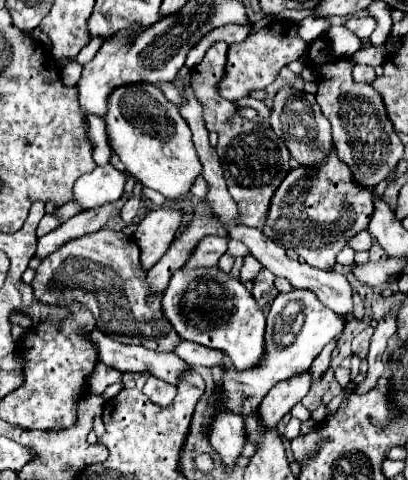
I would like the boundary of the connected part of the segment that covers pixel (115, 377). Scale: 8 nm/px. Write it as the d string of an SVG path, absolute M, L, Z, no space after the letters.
M98 362L86 378L86 388L94 394L102 394L106 390L106 386L110 386L114 382L120 382L120 376L122 374L118 370L112 370L112 368L104 366L102 362Z

